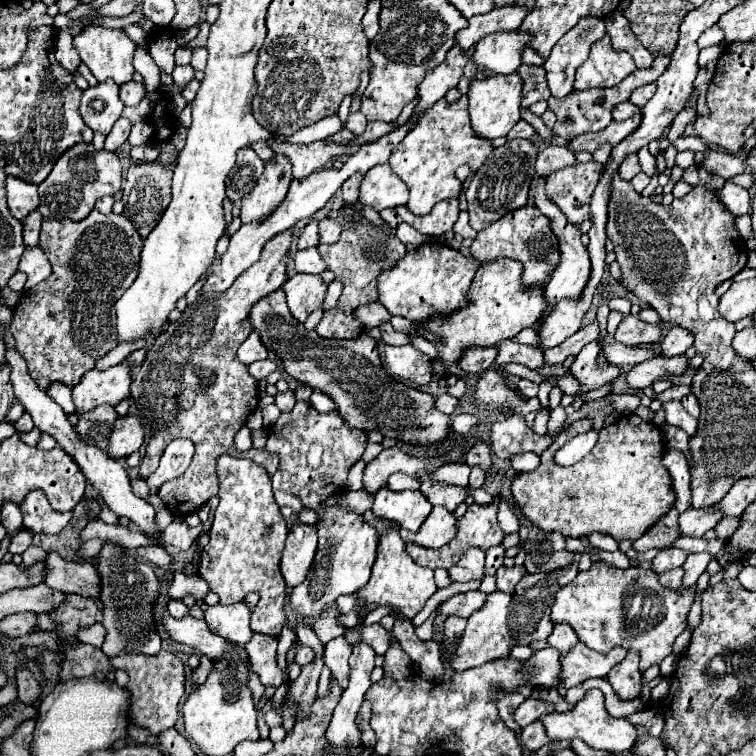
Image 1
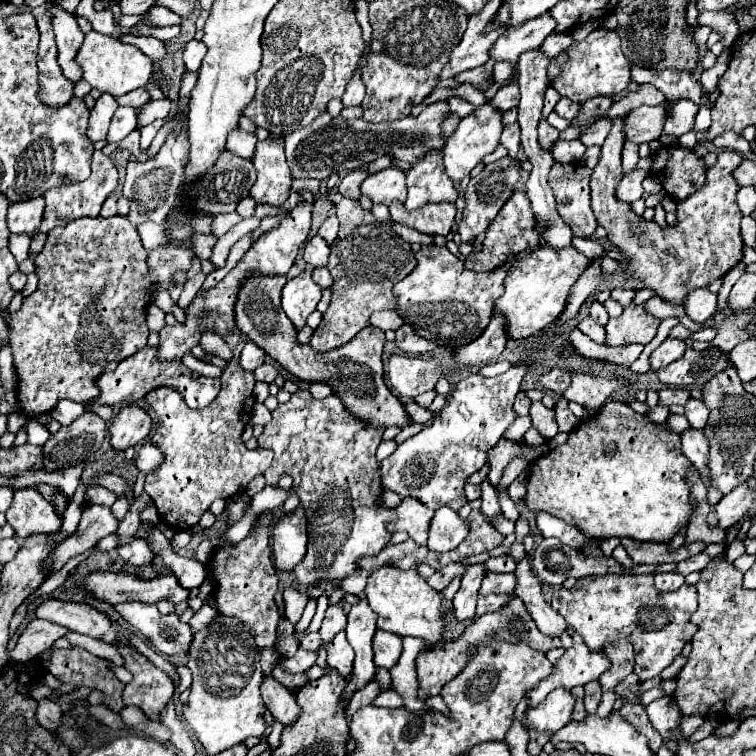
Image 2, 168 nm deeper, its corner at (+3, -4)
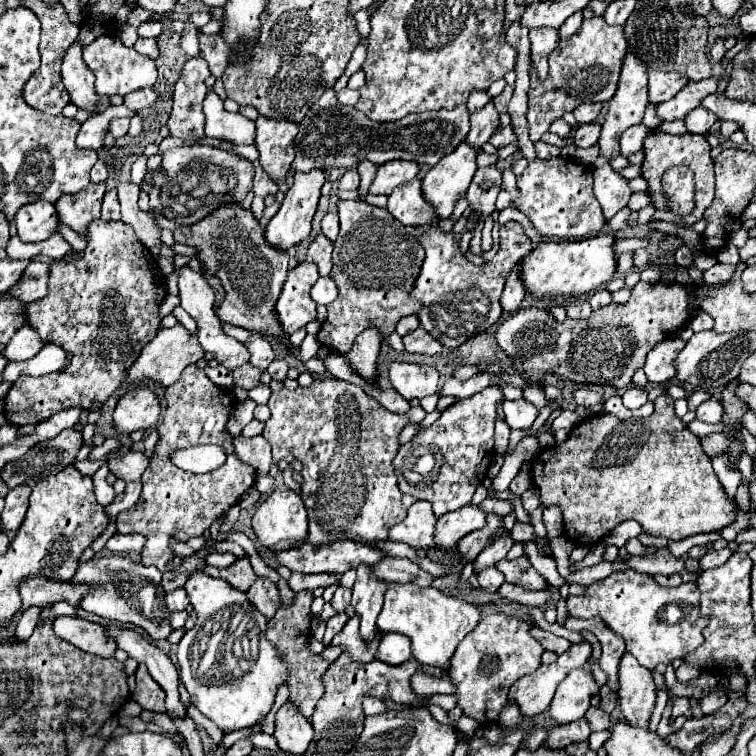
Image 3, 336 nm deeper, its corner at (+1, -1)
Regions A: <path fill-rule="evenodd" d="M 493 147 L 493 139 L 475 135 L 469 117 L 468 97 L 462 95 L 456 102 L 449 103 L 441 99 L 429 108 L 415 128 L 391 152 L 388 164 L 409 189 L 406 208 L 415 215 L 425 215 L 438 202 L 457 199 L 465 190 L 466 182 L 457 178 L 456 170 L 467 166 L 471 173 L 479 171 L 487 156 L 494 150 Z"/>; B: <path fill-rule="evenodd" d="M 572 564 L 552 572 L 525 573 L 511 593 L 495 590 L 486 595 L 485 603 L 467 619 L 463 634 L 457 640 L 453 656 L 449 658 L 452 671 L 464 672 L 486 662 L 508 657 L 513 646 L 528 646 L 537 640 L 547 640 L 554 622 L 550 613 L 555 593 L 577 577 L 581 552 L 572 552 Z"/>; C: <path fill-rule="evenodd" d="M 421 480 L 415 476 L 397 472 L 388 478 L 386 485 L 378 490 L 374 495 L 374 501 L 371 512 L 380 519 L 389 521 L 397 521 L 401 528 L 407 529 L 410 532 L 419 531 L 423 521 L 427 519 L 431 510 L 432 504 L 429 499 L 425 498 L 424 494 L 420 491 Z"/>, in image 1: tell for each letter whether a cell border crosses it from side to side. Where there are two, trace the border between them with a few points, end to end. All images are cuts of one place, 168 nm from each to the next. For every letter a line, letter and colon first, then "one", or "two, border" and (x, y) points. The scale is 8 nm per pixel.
A: one
B: one
C: two, border (386, 484), (394, 490), (411, 488), (419, 491)

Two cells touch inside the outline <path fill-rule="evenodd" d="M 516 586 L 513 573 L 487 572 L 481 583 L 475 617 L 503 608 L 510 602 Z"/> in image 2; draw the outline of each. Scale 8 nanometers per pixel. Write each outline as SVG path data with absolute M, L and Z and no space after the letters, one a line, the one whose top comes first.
M487 572L481 583L479 595L513 595L516 576L513 573Z
M479 595L475 617L480 617L503 608L510 602L511 598L512 595Z

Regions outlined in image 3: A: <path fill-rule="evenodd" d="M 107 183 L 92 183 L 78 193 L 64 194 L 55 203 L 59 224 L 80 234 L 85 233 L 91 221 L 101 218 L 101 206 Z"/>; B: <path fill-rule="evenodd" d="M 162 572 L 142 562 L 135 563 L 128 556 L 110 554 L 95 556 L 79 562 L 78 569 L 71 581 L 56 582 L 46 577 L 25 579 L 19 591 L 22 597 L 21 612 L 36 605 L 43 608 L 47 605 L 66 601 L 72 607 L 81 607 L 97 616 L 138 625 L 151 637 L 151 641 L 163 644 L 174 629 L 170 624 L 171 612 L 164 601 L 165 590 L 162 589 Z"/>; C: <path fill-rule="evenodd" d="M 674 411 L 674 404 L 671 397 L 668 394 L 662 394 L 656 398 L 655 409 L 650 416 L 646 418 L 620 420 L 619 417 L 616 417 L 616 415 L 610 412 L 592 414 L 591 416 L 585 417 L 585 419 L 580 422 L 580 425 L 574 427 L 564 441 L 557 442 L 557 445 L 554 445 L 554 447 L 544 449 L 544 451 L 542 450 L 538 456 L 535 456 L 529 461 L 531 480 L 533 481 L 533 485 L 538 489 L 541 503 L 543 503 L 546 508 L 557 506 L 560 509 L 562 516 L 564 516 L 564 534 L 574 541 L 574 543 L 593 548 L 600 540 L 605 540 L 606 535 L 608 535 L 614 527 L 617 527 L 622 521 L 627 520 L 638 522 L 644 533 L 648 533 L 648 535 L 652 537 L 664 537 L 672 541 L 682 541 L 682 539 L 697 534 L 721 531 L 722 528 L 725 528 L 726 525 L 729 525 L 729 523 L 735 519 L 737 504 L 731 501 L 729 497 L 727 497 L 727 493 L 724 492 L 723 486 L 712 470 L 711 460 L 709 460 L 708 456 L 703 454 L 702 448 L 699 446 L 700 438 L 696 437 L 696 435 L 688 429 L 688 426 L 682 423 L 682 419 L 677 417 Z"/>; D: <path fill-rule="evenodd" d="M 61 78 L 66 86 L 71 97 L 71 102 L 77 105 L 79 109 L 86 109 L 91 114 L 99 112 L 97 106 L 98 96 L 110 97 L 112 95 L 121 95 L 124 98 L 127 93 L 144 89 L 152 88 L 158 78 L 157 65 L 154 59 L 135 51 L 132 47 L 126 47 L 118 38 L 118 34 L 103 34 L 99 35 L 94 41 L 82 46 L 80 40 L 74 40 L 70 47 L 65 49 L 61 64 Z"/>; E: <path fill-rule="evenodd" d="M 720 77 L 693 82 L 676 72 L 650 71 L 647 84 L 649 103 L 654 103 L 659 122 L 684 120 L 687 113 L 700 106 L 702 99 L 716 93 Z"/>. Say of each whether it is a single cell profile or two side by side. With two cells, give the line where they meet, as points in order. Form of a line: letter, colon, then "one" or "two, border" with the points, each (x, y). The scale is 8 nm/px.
A: one
B: two, border (71, 581), (84, 582), (90, 587), (78, 601), (79, 606)
C: one
D: two, border (83, 46), (82, 58), (94, 75), (94, 90), (97, 96)
E: two, border (689, 82), (670, 98), (654, 104)

